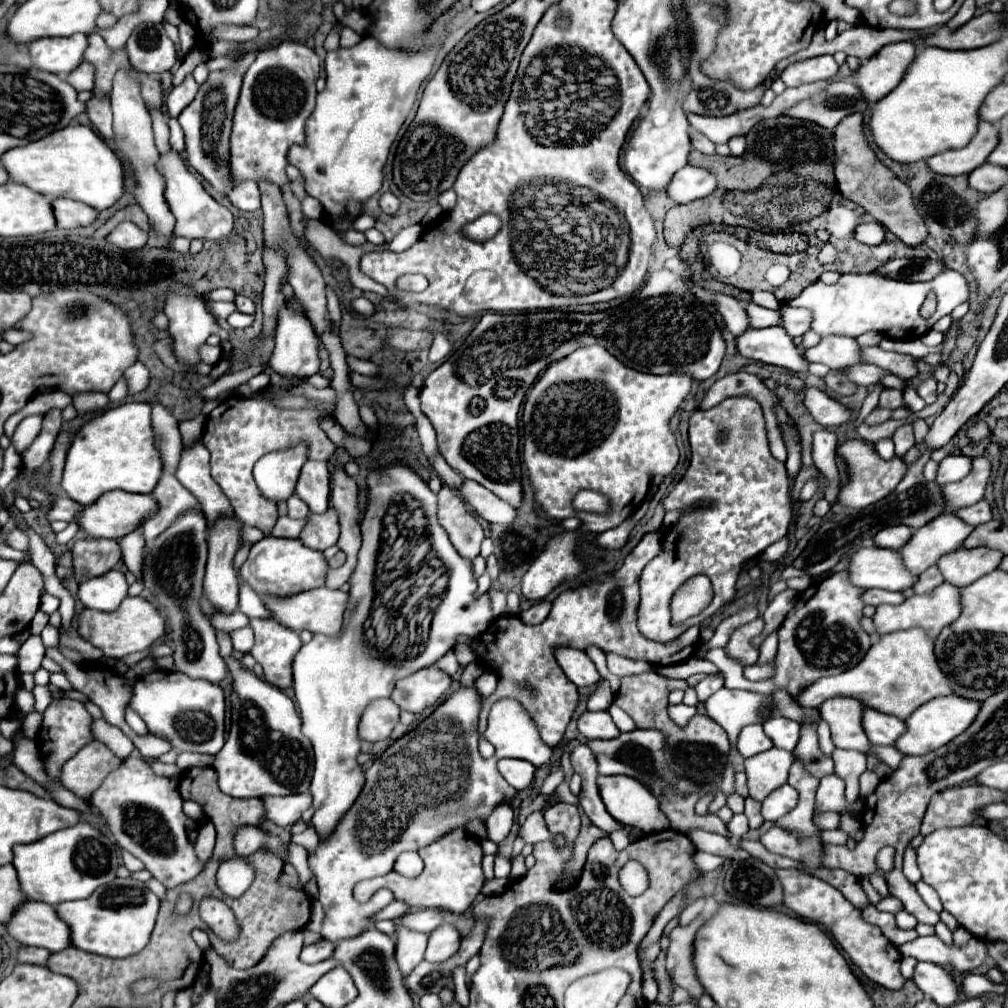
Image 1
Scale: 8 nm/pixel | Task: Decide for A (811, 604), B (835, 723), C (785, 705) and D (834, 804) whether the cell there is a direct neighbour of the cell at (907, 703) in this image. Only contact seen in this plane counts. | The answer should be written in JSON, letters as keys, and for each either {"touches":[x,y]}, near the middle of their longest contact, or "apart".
{"A":{"touches":[838,673]},"B":{"touches":[844,696]},"C":{"touches":[805,706]},"D":"apart"}

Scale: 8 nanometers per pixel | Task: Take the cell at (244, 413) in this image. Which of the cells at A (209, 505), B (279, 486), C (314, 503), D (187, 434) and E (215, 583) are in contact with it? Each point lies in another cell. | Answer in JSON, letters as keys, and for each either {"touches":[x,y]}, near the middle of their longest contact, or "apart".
{"A":{"touches":[214,479]},"B":{"touches":[268,453]},"C":{"touches":[318,460]},"D":{"touches":[204,425]},"E":{"touches":[239,520]}}

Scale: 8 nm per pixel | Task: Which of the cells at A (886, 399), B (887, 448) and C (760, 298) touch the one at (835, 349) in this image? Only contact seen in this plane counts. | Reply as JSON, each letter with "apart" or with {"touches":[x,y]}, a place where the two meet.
{"A":"apart","B":"apart","C":"apart"}

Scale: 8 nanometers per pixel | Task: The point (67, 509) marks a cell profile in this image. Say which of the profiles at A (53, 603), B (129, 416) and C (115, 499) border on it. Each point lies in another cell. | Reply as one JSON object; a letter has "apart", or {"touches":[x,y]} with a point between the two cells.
{"A":"apart","B":{"touches":[74,499]},"C":{"touches":[80,514]}}

